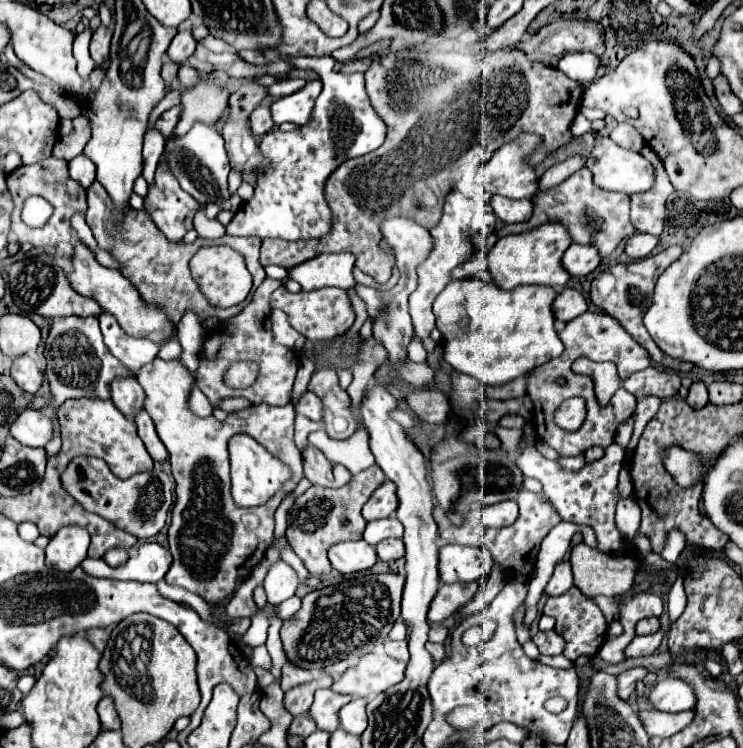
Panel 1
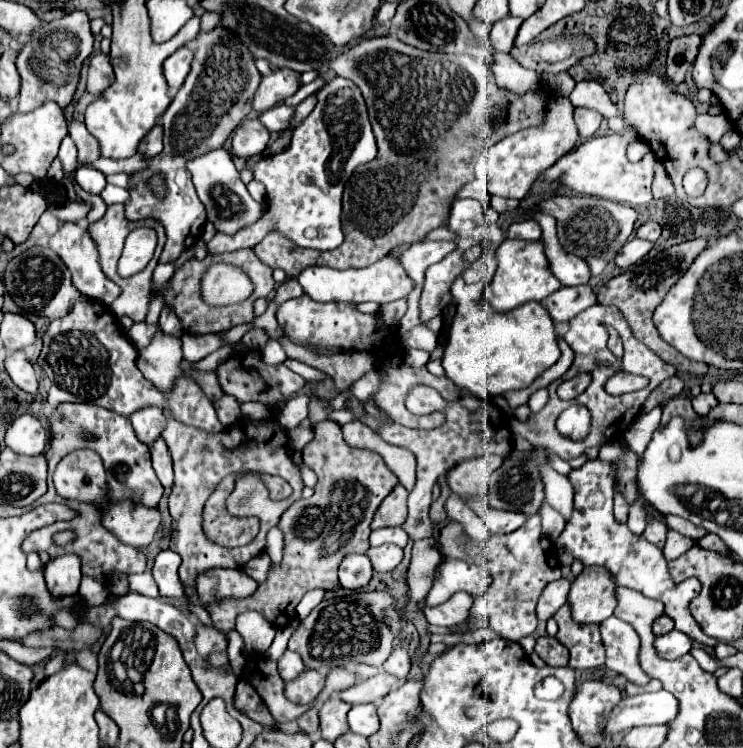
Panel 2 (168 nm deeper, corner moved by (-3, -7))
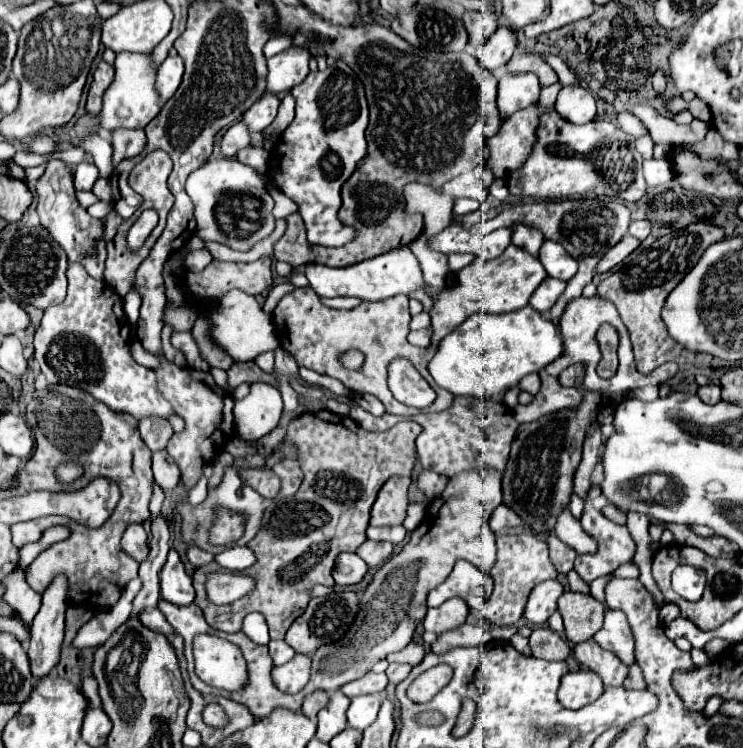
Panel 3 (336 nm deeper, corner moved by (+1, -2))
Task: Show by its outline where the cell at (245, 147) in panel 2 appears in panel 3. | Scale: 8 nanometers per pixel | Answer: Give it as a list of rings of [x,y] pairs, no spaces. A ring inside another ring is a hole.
[[[240,121],[224,133],[222,143],[220,143],[220,151],[224,157],[234,157],[246,145],[250,145],[250,133],[248,133],[248,127]]]

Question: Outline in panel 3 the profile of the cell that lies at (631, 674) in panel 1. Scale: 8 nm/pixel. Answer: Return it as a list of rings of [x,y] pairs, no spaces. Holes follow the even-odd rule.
[[[570,671],[562,677],[558,689],[558,701],[566,709],[580,709],[600,697],[604,691],[602,679],[592,671]]]

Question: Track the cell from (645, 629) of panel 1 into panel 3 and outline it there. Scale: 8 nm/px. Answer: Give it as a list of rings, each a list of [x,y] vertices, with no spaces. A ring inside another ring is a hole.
[[[666,603],[666,605],[660,609],[660,619],[662,619],[664,625],[668,625],[670,621],[674,621],[678,615],[680,615],[680,607],[676,607],[674,603]]]

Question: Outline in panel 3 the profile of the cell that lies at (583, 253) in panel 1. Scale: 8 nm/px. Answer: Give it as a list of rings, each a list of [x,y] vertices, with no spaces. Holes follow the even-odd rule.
[[[544,241],[538,259],[550,277],[556,277],[562,281],[572,279],[574,273],[578,271],[576,261],[554,241]]]

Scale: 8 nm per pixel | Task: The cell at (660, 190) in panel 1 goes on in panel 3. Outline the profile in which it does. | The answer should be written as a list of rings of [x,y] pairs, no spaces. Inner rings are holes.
[[[634,221],[630,225],[630,231],[628,231],[632,237],[644,241],[648,235],[650,235],[650,221]]]

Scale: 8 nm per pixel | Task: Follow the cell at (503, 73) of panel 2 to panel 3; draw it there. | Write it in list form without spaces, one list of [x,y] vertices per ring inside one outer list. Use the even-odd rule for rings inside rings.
[[[533,73],[528,75],[504,75],[498,83],[497,107],[502,117],[516,113],[532,103],[536,103],[540,95],[538,77]]]

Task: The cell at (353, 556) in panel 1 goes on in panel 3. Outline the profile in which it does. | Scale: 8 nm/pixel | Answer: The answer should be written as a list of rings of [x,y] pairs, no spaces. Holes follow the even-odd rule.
[[[340,553],[332,575],[334,575],[336,585],[344,587],[344,585],[360,583],[362,577],[366,575],[366,571],[368,571],[368,565],[356,553]]]

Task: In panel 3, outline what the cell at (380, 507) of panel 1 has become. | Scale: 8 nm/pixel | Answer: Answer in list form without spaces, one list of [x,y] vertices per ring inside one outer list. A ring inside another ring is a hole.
[[[390,477],[372,507],[370,525],[372,527],[390,527],[390,525],[402,525],[406,517],[408,507],[408,487],[412,479],[410,477]]]

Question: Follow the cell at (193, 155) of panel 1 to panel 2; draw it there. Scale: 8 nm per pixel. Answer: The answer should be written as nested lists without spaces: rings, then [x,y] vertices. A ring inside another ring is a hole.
[[[218,148],[218,150],[212,150],[212,152],[200,154],[192,160],[188,160],[186,168],[192,174],[194,188],[198,192],[200,202],[204,204],[204,208],[208,212],[208,220],[214,222],[218,232],[234,234],[240,228],[254,224],[266,212],[266,204],[252,200],[246,186],[240,182],[238,170],[234,168],[234,162],[232,162],[232,156],[230,156],[228,150]]]

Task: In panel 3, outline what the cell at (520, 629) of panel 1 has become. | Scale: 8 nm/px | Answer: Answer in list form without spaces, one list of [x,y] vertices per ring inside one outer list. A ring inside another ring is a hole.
[[[502,535],[496,539],[496,545],[498,559],[490,571],[494,579],[494,591],[486,605],[480,609],[480,615],[498,627],[508,627],[520,621],[530,591],[542,581],[556,579],[558,573],[548,559],[548,545],[532,535]]]

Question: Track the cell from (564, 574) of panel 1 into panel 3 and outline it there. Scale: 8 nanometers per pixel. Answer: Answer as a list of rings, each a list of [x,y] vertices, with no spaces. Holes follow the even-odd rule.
[[[558,579],[544,581],[540,587],[532,589],[532,595],[528,597],[528,607],[524,607],[524,617],[530,623],[542,625],[548,621],[548,617],[556,611],[556,601],[562,595],[564,587]]]

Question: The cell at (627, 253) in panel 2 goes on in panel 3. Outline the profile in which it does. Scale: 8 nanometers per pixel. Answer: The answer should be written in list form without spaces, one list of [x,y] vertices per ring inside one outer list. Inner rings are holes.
[[[624,235],[624,239],[622,239],[620,243],[616,243],[616,245],[600,259],[600,263],[598,263],[598,267],[596,267],[596,273],[606,273],[606,271],[610,271],[614,265],[618,265],[622,259],[626,259],[638,245],[640,245],[638,239],[634,239],[632,235]]]

